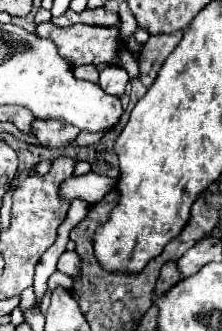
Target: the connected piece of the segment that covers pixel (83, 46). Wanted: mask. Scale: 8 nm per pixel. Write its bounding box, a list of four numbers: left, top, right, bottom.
[36,22,142,66]

